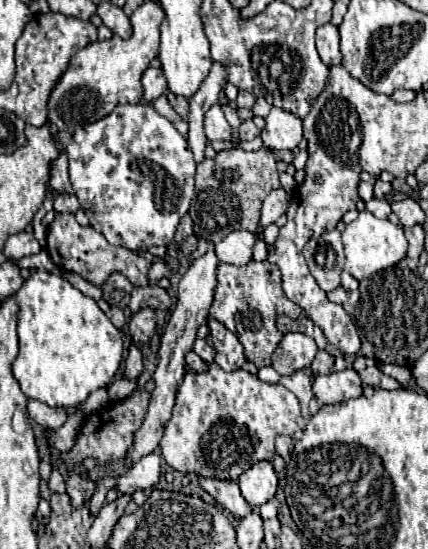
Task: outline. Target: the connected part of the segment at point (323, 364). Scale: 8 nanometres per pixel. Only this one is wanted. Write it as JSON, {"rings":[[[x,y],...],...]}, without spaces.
{"rings":[[[319,350],[313,364],[311,364],[311,372],[317,374],[331,374],[333,372],[333,356],[327,354],[325,350]]]}

